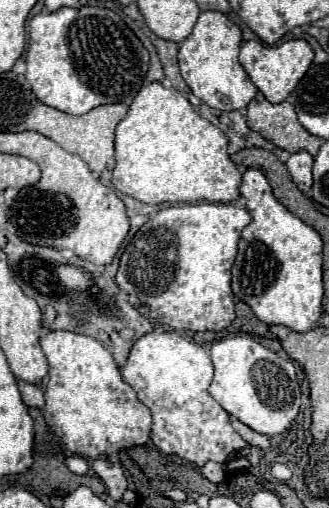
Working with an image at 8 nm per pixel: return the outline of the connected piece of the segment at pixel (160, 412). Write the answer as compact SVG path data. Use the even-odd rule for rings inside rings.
M151 331L133 345L125 367L121 369L121 375L123 381L135 389L139 401L149 407L153 415L151 441L161 453L177 455L197 467L203 467L207 461L227 463L229 455L235 455L237 451L247 447L247 443L233 429L229 413L207 391L213 379L213 363L209 353L201 345L191 343L189 339L181 337L175 331Z

